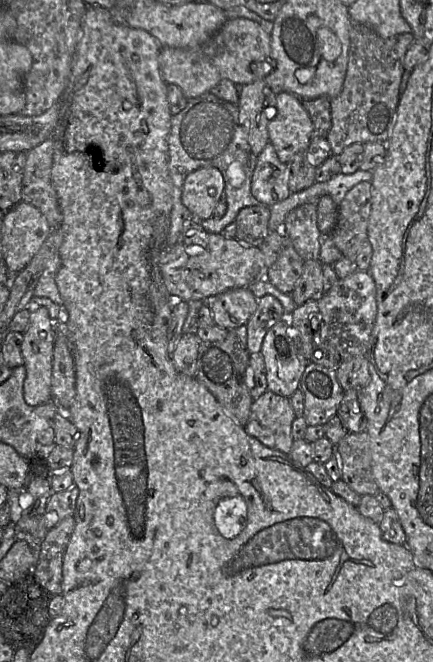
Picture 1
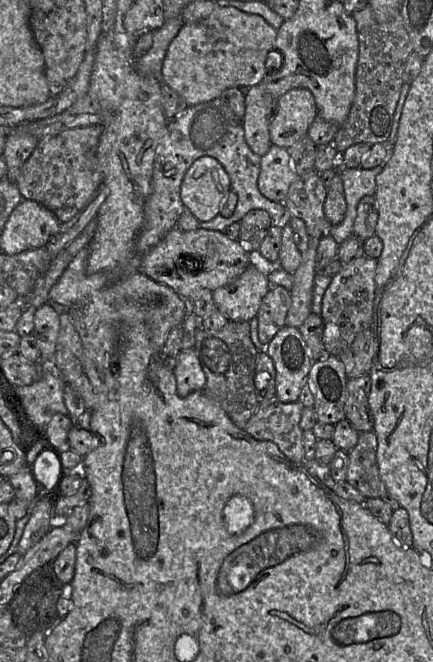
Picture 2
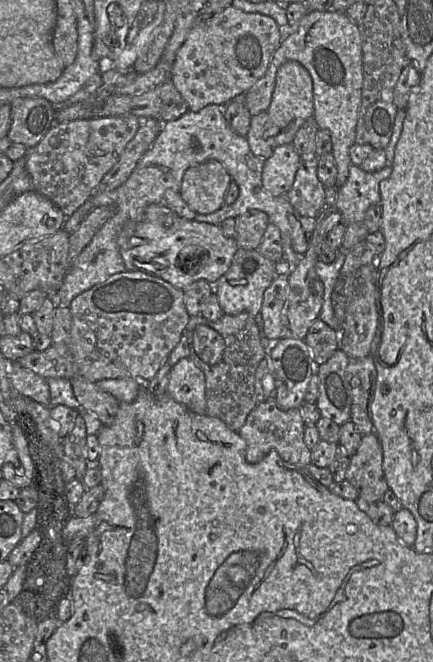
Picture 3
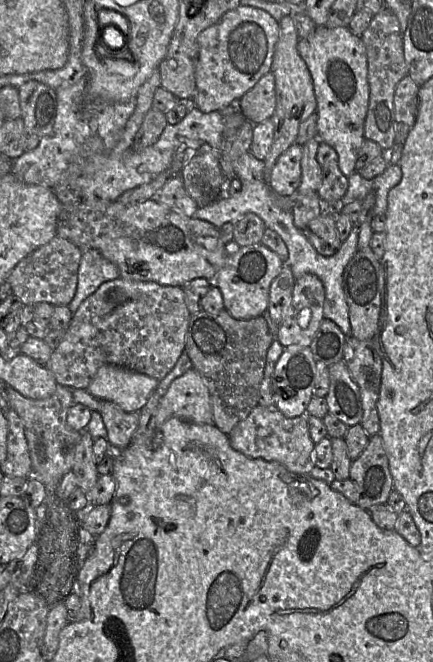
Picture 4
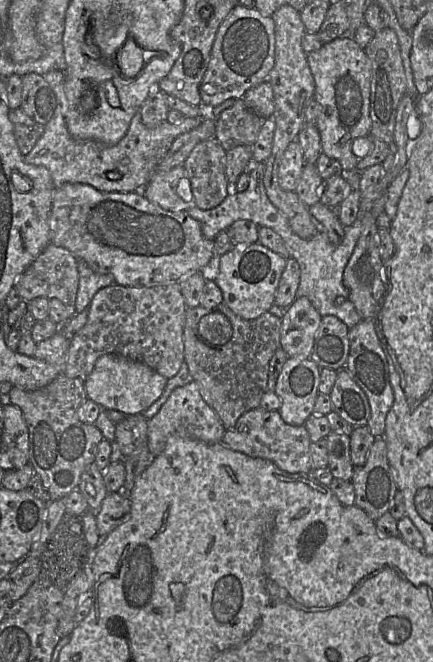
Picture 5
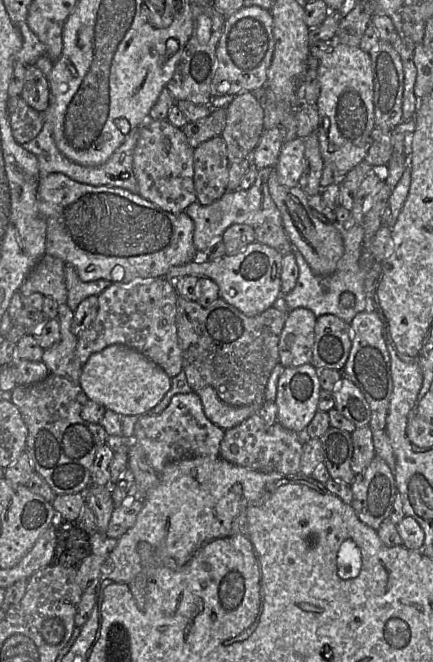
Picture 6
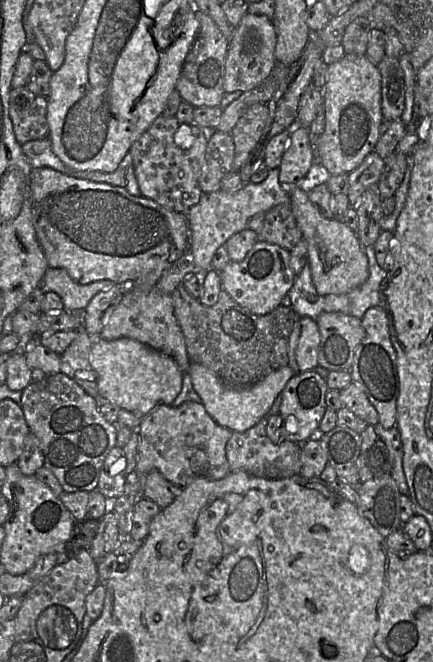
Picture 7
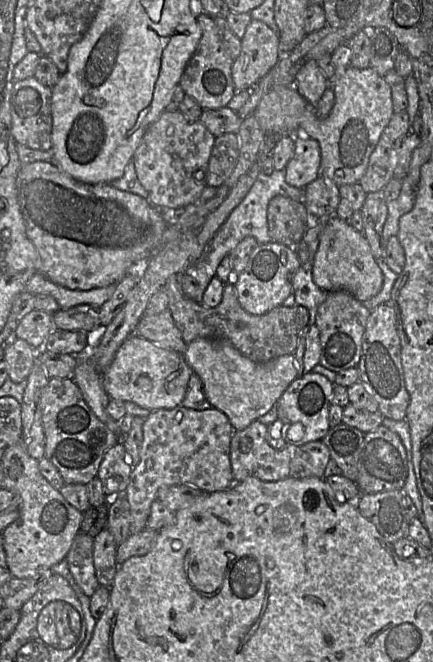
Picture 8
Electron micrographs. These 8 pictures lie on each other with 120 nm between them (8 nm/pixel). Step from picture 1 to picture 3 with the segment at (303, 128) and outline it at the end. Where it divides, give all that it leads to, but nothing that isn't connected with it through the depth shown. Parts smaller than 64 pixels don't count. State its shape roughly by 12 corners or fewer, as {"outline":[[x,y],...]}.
{"outline":[[297,61],[279,67],[267,137],[292,144],[314,118],[313,81]]}

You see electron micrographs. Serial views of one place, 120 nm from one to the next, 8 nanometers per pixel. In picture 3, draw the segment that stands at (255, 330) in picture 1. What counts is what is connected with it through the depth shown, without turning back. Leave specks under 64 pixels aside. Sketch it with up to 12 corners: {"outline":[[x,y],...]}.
{"outline":[[276,275],[265,290],[262,334],[284,337],[282,312],[289,275]]}

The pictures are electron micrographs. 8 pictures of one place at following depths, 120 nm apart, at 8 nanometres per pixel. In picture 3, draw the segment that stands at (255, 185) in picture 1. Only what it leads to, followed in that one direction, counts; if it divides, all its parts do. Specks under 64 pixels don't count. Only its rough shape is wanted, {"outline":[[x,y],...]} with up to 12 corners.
{"outline":[[292,144],[273,148],[264,161],[263,187],[286,196],[300,165]]}

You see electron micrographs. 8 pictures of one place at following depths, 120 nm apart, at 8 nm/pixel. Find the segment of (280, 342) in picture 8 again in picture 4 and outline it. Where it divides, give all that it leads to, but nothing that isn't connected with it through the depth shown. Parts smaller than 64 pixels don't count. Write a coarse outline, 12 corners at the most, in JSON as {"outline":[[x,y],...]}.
{"outline":[[190,315],[184,351],[228,435],[258,405],[262,315]]}

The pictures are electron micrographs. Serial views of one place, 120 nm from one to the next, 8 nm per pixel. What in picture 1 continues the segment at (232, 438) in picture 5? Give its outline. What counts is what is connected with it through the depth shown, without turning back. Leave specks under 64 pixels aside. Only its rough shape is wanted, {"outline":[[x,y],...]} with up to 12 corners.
{"outline":[[267,390],[244,428],[289,454],[295,418],[290,398]]}

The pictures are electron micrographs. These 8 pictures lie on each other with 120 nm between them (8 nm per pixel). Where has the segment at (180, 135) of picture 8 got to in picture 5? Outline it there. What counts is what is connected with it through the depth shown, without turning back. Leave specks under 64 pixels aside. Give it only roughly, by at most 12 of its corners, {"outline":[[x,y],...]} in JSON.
{"outline":[[184,165],[154,172],[143,196],[171,212],[193,208],[176,192],[187,177]]}

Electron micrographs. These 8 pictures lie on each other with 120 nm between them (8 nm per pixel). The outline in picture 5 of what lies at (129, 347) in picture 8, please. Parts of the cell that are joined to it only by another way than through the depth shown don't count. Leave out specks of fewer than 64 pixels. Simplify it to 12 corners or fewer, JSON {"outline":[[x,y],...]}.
{"outline":[[116,354],[97,359],[87,398],[125,416],[143,413],[167,378]]}

